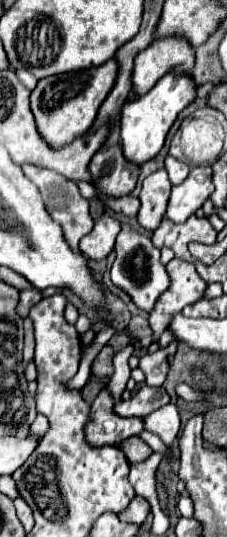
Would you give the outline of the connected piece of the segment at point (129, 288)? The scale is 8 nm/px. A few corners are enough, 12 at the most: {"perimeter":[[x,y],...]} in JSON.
{"perimeter":[[121,223],[109,271],[151,313],[169,287],[159,249]]}

